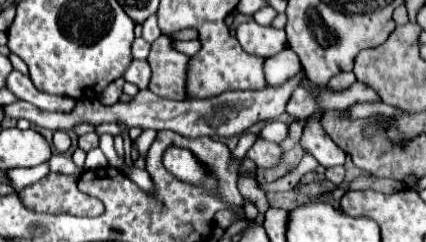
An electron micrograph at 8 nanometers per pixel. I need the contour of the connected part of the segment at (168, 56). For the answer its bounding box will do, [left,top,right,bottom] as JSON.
[148,34,190,100]

